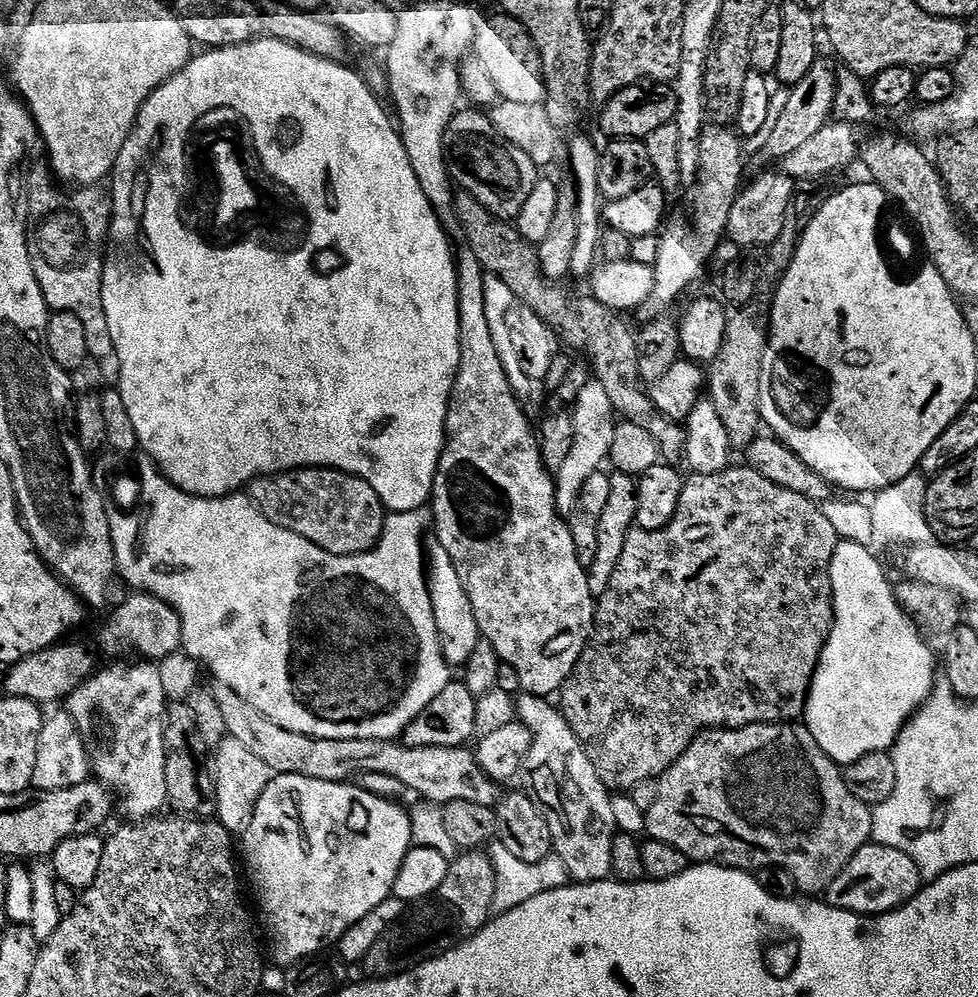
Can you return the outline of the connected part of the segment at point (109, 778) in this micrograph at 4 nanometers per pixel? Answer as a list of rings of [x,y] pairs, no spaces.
[[[136,663],[140,664],[112,664],[101,672],[99,669],[77,685],[66,697],[66,711],[75,722],[76,729],[80,731],[80,736],[84,739],[84,745],[88,751],[91,775],[105,788],[115,793],[119,800],[119,811],[121,808],[128,815],[127,819],[132,822],[155,817],[163,809],[160,807],[165,807],[168,798],[164,773],[166,699],[162,688],[162,677],[155,663]]]

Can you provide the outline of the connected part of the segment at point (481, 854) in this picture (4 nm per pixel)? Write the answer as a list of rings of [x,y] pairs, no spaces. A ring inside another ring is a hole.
[[[464,850],[457,856],[460,857],[449,863],[442,886],[438,886],[432,896],[409,903],[404,916],[398,918],[398,922],[394,922],[390,930],[378,938],[378,942],[374,942],[370,954],[366,954],[362,961],[365,977],[385,980],[388,976],[397,976],[399,972],[408,972],[422,962],[457,948],[484,929],[492,916],[496,885],[492,860],[484,850]]]

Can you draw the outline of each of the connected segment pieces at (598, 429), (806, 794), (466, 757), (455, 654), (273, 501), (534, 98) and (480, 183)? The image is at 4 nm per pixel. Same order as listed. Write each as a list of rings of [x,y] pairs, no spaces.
[[[595,378],[582,389],[582,394],[578,394],[570,415],[574,422],[574,446],[570,446],[570,455],[566,458],[566,462],[562,462],[560,469],[554,473],[556,509],[565,518],[574,510],[586,478],[590,478],[590,474],[599,472],[605,467],[618,423],[616,411],[612,408],[610,397],[606,395],[606,389],[602,387],[602,382],[598,382]]]
[[[795,723],[786,724],[751,724],[745,728],[729,728],[727,730],[705,730],[696,737],[692,745],[659,777],[658,799],[654,806],[646,814],[646,826],[644,832],[658,842],[666,842],[666,846],[674,846],[674,850],[682,850],[686,858],[693,865],[721,864],[723,868],[737,868],[739,872],[751,872],[753,874],[762,868],[784,868],[794,878],[797,889],[803,892],[827,893],[830,882],[846,870],[846,862],[862,850],[872,840],[872,808],[863,804],[850,790],[844,781],[841,765],[835,764],[823,750],[814,742],[814,738],[808,732],[807,727],[797,726]]]
[[[216,684],[212,693],[219,713],[225,719],[229,737],[257,755],[275,775],[343,783],[362,773],[389,774],[398,778],[407,791],[414,791],[437,806],[452,801],[468,801],[495,807],[500,801],[502,790],[499,783],[480,770],[476,755],[469,747],[406,747],[403,743],[382,739],[310,738],[283,730],[270,722],[250,702],[239,698],[224,684]]]
[[[435,538],[429,539],[426,544],[426,575],[430,606],[434,610],[434,626],[438,632],[444,660],[449,666],[463,666],[467,664],[470,654],[474,654],[474,646],[482,643],[480,627],[474,618],[474,606],[470,606],[470,598],[466,598],[466,590],[462,590],[462,578],[458,578],[458,570],[454,570],[454,562],[450,562],[450,554],[446,554],[446,546],[442,546]]]
[[[295,468],[293,472],[280,472],[276,476],[259,476],[248,485],[246,492],[270,522],[314,542],[314,546],[330,554],[357,556],[369,552],[380,541],[384,529],[386,509],[374,486],[360,476],[340,472],[337,468]]]
[[[499,14],[492,21],[481,23],[476,29],[475,59],[490,73],[494,86],[498,86],[501,100],[527,102],[529,106],[544,102],[544,71],[540,55],[530,34],[514,17]]]
[[[461,110],[450,122],[446,130],[444,149],[448,155],[448,170],[452,179],[463,191],[468,192],[490,214],[500,220],[515,221],[522,206],[526,206],[526,198],[534,194],[534,186],[538,179],[536,163],[518,146],[514,146],[492,125],[491,115],[480,110]]]

